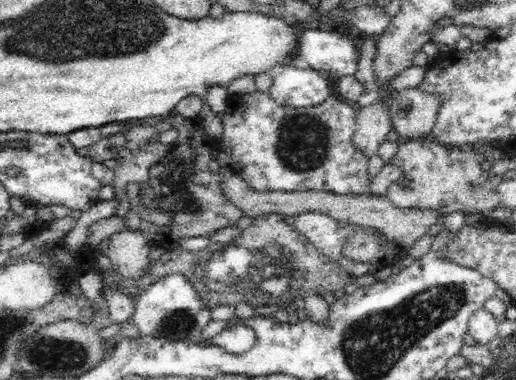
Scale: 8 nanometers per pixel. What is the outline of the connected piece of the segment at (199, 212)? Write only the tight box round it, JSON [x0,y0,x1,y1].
[114,112,243,247]

